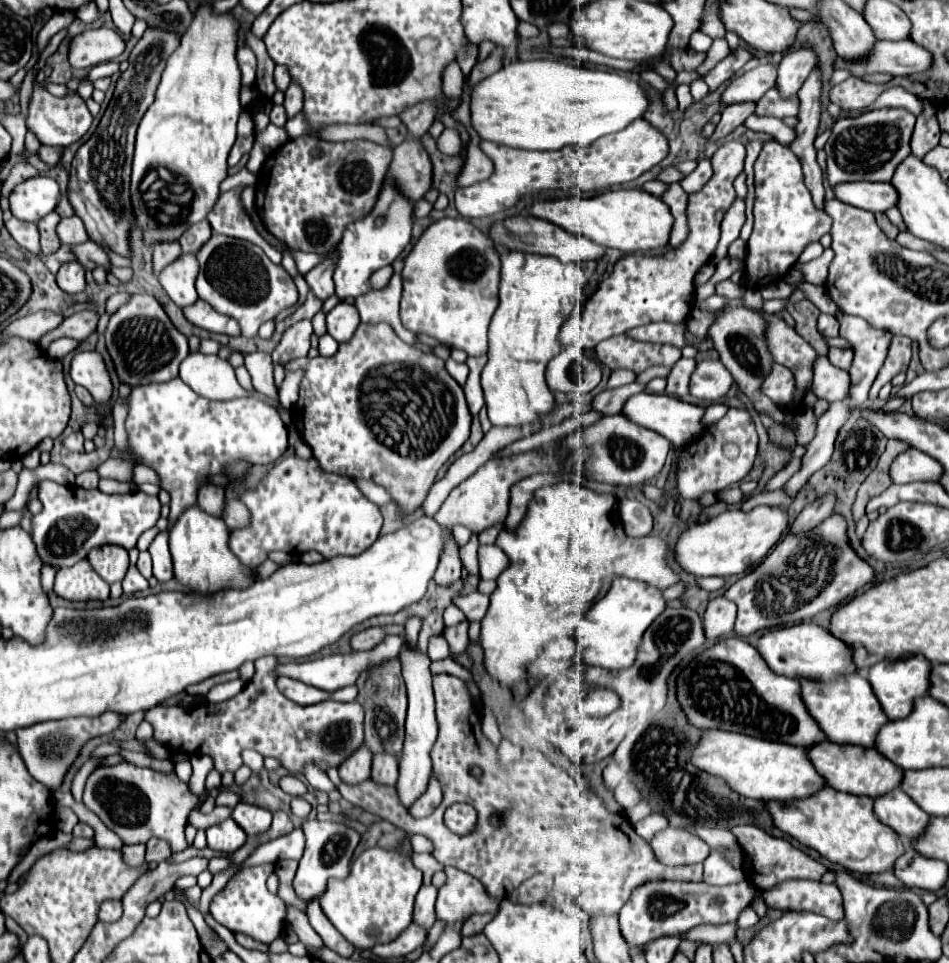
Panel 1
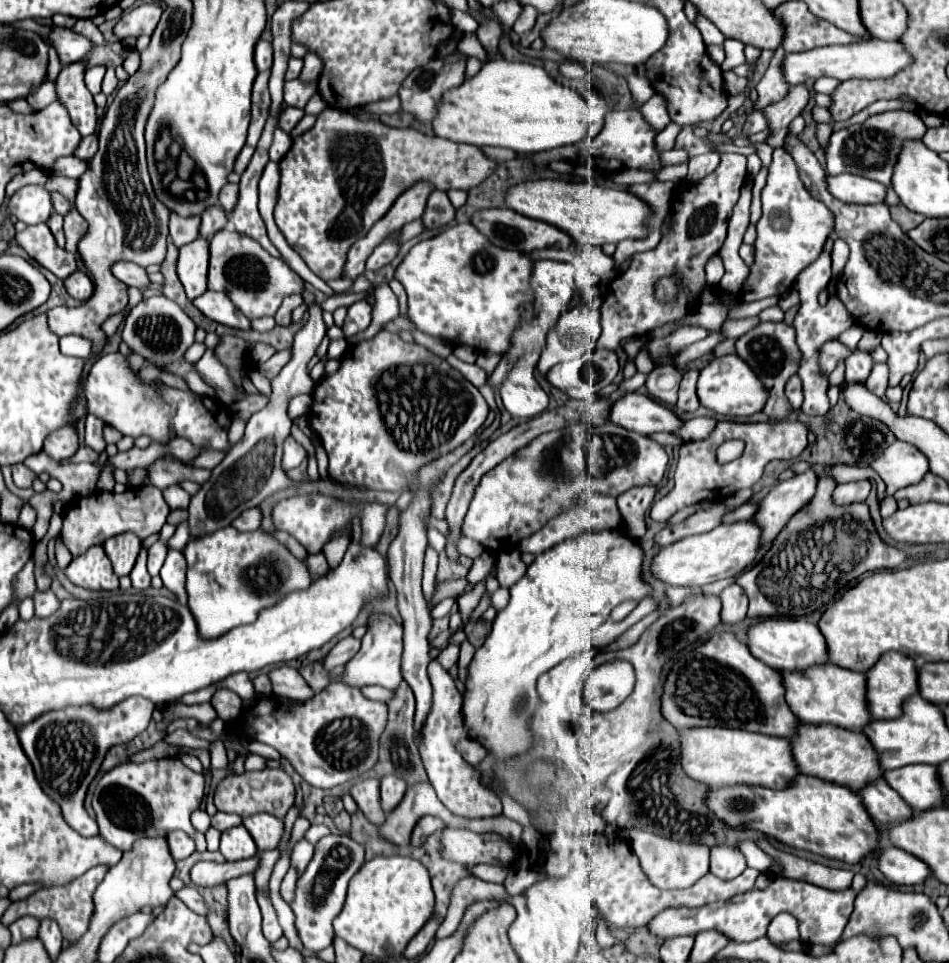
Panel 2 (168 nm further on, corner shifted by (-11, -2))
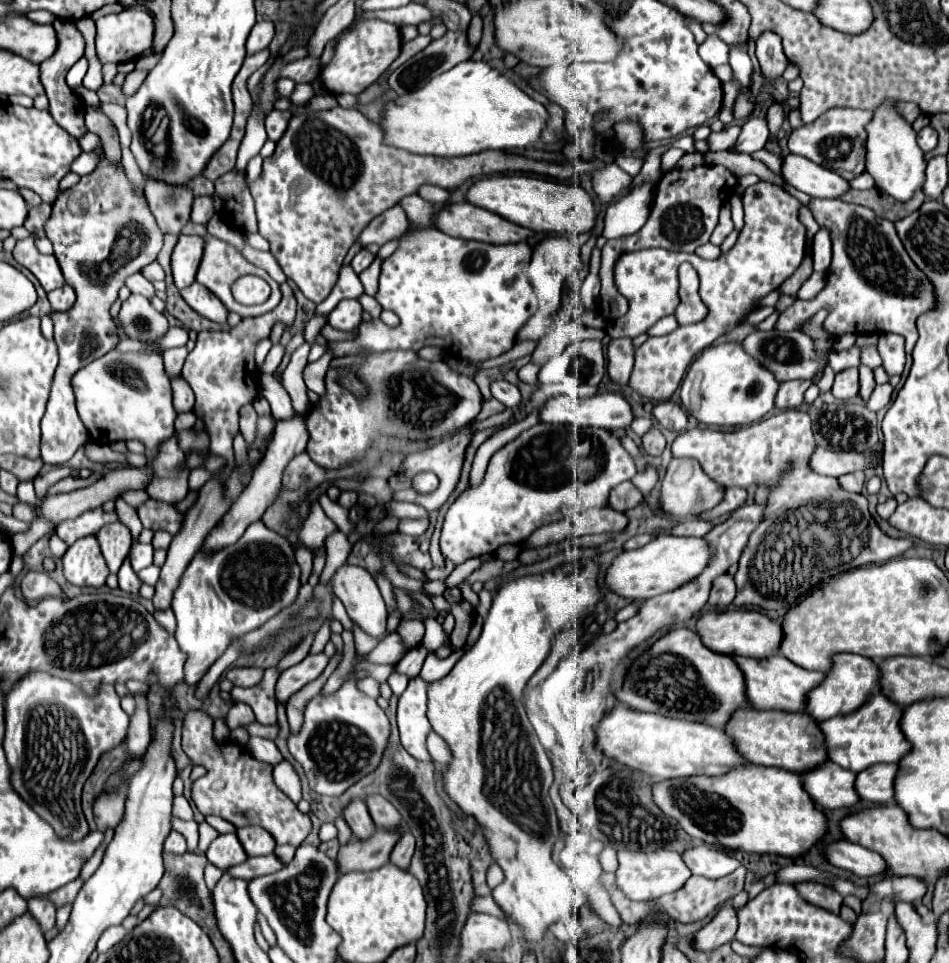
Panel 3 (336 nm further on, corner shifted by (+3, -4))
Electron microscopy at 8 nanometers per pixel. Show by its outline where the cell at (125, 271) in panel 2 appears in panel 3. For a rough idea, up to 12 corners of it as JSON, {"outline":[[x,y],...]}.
{"outline":[[142,273],[130,275],[126,287],[148,299],[154,295],[152,283]]}

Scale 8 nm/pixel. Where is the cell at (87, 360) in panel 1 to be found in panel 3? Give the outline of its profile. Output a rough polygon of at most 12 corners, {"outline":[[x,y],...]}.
{"outline":[[160,355],[76,371],[94,443],[136,439],[152,465],[178,413]]}

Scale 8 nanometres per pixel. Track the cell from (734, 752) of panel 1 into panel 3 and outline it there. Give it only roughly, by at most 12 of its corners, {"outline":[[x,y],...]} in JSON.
{"outline":[[618,705],[598,747],[664,781],[748,763],[704,723]]}

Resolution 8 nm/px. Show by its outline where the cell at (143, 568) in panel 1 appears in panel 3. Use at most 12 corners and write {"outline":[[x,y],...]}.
{"outline":[[138,543],[132,547],[132,569],[152,563],[152,545]]}

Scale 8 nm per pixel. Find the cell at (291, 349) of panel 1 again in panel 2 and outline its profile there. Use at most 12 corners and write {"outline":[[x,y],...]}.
{"outline":[[314,293],[268,405],[192,497],[190,537],[296,485],[282,471],[286,405],[310,393],[310,357],[326,335]]}

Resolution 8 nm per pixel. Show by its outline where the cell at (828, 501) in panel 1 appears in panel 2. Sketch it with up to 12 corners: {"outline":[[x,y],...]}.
{"outline":[[870,479],[842,483],[834,491],[838,505],[866,501]]}

